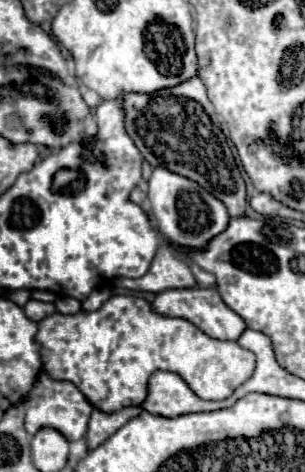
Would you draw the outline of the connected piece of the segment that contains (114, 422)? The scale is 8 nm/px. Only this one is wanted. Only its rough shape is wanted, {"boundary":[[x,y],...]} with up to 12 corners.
{"boundary":[[140,406],[106,414],[94,410],[85,439],[90,450],[142,412]]}

